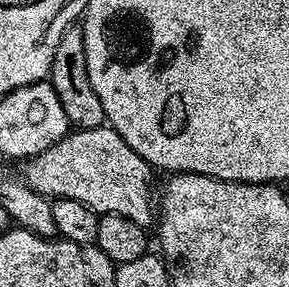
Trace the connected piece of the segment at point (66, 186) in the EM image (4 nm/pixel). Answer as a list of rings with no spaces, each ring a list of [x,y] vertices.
[[[107,124],[95,129],[75,128],[48,147],[48,151],[40,151],[40,155],[29,158],[23,165],[26,166],[20,170],[22,180],[40,195],[76,199],[76,203],[84,203],[94,213],[124,215],[124,219],[132,219],[144,227],[155,224],[155,170]]]

